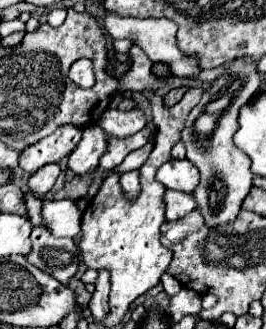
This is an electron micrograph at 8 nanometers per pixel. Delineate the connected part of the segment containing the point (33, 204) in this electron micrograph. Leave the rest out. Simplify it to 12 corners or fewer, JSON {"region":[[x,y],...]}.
{"region":[[25,194],[27,214],[33,226],[41,226],[41,198]]}

